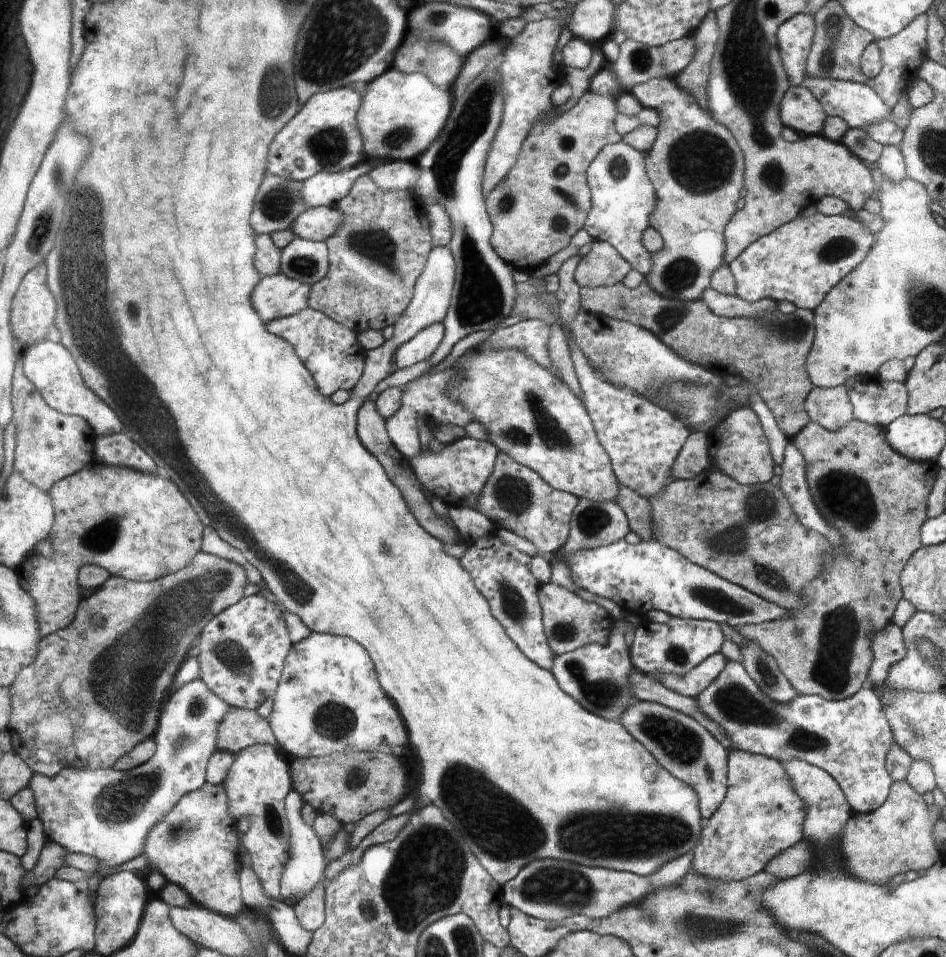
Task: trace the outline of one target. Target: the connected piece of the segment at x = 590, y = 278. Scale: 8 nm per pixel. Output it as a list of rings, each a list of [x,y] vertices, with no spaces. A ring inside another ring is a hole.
[[[594,241],[588,254],[575,268],[575,281],[580,287],[607,287],[620,283],[632,265],[606,241]]]

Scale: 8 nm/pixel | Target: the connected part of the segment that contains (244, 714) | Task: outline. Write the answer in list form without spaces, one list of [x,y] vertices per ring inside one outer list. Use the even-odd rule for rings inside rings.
[[[233,708],[221,727],[219,748],[238,753],[257,744],[278,747],[269,720],[263,719],[256,711]]]

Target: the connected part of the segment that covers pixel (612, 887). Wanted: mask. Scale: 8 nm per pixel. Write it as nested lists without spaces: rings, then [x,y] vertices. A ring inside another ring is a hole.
[[[693,851],[687,852],[646,876],[604,867],[578,866],[556,859],[534,859],[525,864],[516,877],[503,884],[503,902],[545,921],[561,922],[572,915],[606,918],[626,905],[645,899],[659,888],[681,883],[692,868],[694,855]]]

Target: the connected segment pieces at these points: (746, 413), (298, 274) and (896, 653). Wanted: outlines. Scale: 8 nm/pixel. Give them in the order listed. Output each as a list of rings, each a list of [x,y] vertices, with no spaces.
[[[738,407],[734,411],[730,411],[713,426],[707,436],[708,442],[710,442],[708,452],[711,463],[741,485],[757,485],[760,482],[768,482],[774,476],[772,474],[774,462],[770,458],[768,442],[766,442],[764,430],[760,428],[758,416],[752,407]]]
[[[294,240],[281,250],[280,273],[312,286],[329,274],[329,247],[324,241]]]
[[[894,622],[881,631],[874,631],[869,639],[873,645],[873,659],[865,686],[874,689],[886,681],[891,669],[907,657],[907,644],[904,629]]]

